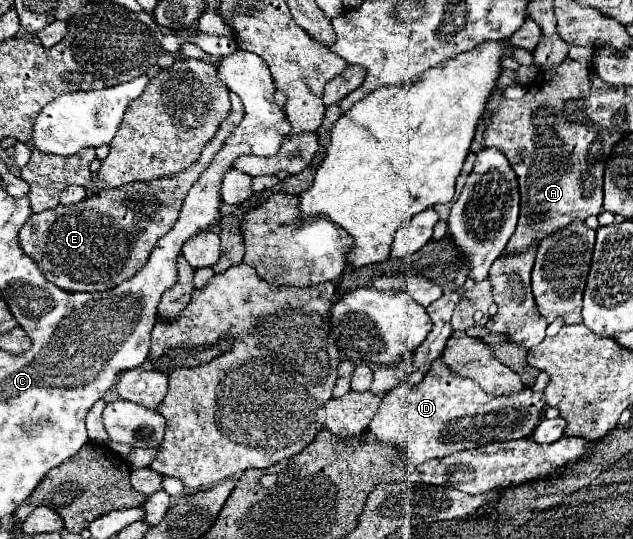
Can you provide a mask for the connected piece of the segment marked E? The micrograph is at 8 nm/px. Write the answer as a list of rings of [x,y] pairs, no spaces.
[[[233,91],[229,93],[229,97],[231,97],[229,117],[221,123],[213,141],[207,143],[207,147],[203,149],[203,155],[187,171],[181,171],[175,177],[163,177],[155,181],[137,181],[117,189],[101,189],[77,205],[57,205],[55,209],[35,213],[27,221],[27,225],[19,233],[21,247],[31,259],[35,259],[35,263],[41,267],[41,271],[51,283],[73,293],[75,291],[107,291],[131,279],[137,271],[145,267],[155,243],[177,223],[177,215],[181,211],[183,199],[187,197],[187,191],[191,189],[191,185],[197,183],[199,175],[211,165],[211,159],[221,151],[223,143],[227,141],[227,135],[231,135],[243,119],[241,99]]]

